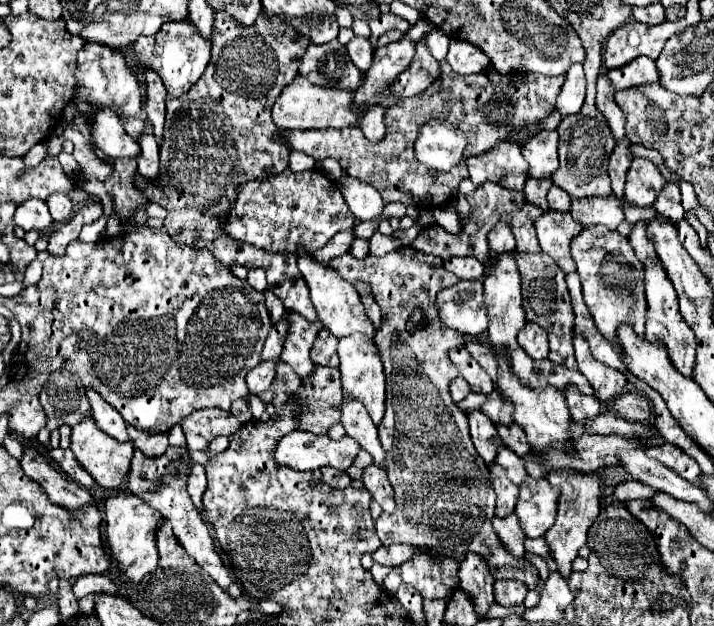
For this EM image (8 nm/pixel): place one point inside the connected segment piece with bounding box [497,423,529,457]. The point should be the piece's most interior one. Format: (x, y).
(514, 437)

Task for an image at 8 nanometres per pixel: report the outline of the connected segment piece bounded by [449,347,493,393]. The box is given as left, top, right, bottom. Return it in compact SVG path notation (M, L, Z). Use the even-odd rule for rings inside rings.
M465 347L451 349L449 357L459 367L461 377L471 385L471 389L475 393L491 393L493 391L491 377L481 369L481 365L477 365L477 361L469 355L469 351Z

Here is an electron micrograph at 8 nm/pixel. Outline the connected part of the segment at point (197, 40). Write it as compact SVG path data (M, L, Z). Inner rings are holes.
M173 21L165 23L155 35L141 35L135 41L135 55L137 55L137 65L151 67L159 73L159 77L165 83L165 89L171 97L181 97L183 93L189 91L189 87L199 81L201 73L205 71L209 63L209 49L211 41L201 37L199 29L191 21Z

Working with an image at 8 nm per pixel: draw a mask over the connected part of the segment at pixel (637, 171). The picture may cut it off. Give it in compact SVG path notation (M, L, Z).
M635 157L629 171L627 171L627 183L625 183L625 195L623 199L637 207L649 207L653 205L655 197L663 189L667 181L663 179L659 167L651 163L649 159Z

